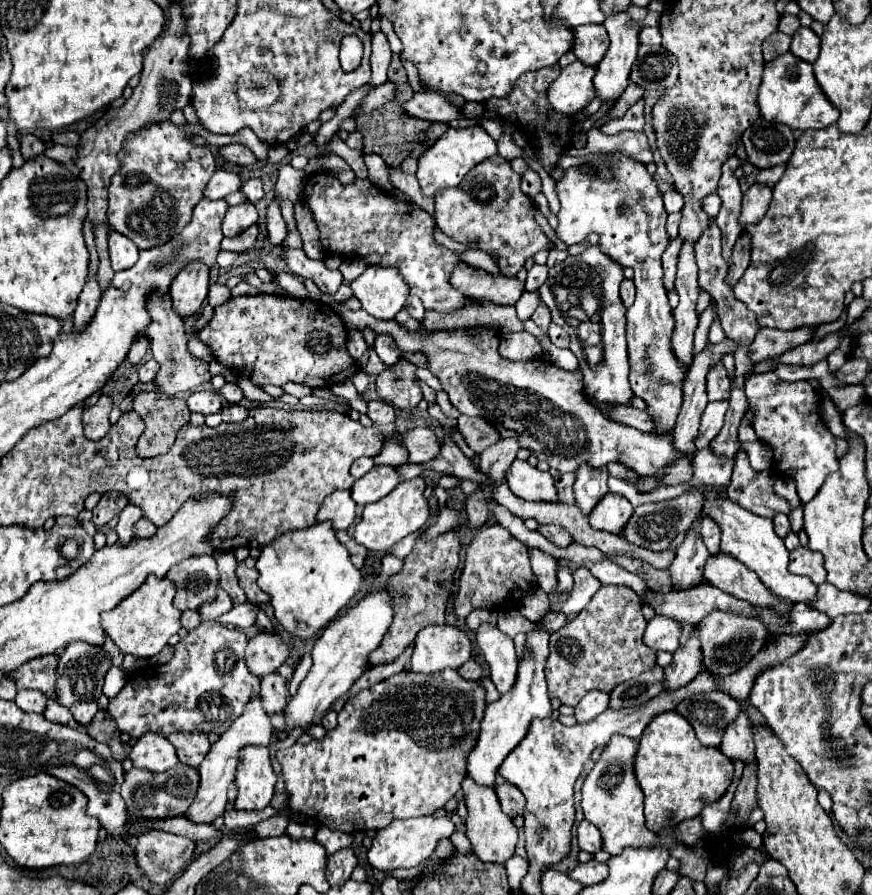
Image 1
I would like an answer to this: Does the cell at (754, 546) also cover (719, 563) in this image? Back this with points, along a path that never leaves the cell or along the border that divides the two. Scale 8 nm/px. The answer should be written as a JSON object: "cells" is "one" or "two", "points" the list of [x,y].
{"cells":"two","points":[[720,550],[723,553],[736,557],[737,561],[741,561],[743,565],[754,571],[759,576],[761,583],[765,585]]}

